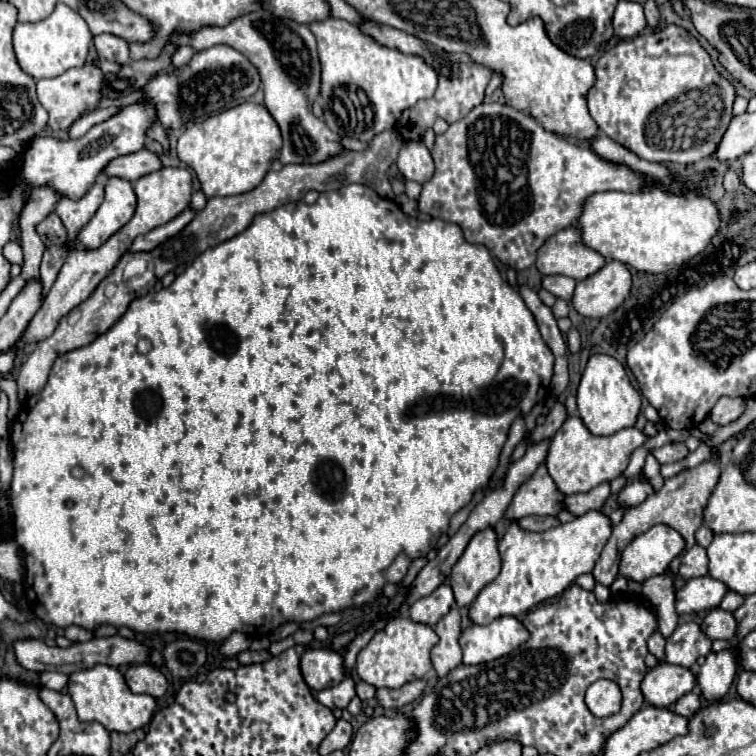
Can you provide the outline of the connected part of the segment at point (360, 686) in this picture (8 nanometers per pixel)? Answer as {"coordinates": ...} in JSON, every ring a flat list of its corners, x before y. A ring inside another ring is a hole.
{"coordinates":[[356,679,356,693,358,693,358,697,362,701,368,701,368,699,372,699,376,695,376,687,374,685,368,685,366,681]]}

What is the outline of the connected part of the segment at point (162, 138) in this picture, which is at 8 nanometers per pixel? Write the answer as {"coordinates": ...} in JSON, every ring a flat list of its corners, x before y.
{"coordinates":[[157,121,148,129,146,135,148,138,153,138,155,141,158,141,162,145,164,153,167,153,169,150,169,142,161,127,161,124]]}

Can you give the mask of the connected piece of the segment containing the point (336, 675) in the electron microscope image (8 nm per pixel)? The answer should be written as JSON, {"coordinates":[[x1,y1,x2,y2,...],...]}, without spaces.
{"coordinates":[[308,649,302,657,302,675,312,691,338,685,346,677,344,657,328,649]]}

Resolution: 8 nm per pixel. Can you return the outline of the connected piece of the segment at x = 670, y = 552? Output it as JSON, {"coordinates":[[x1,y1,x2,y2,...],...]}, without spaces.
{"coordinates":[[646,531,638,535,626,549,620,561,620,575,610,585,614,595,626,593,626,579,644,583,654,575,662,575,670,561,686,549,686,541,678,531]]}

